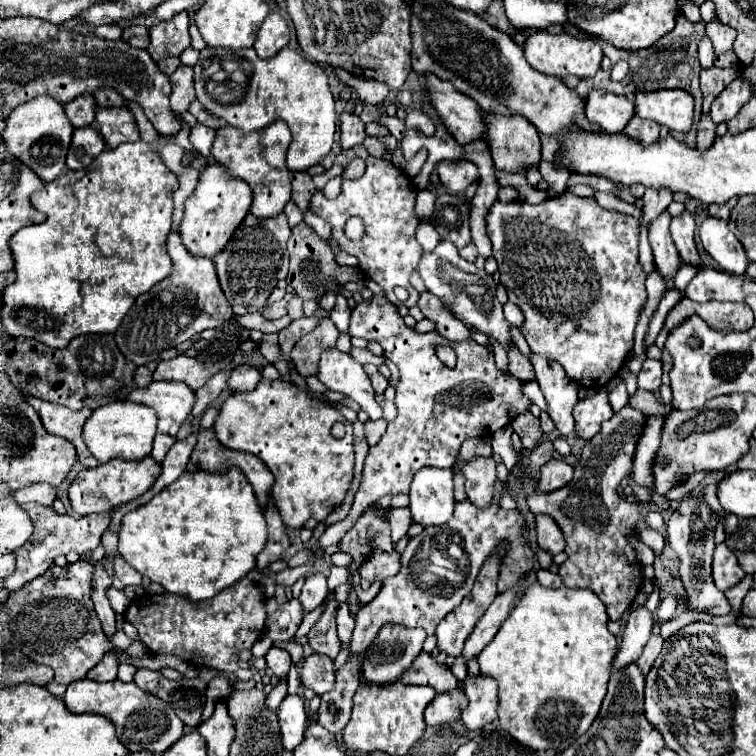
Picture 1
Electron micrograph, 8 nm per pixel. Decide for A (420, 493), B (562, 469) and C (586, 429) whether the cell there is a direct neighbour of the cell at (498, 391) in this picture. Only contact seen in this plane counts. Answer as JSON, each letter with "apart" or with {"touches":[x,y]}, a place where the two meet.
{"A":{"touches":[423,468]},"B":"apart","C":"apart"}

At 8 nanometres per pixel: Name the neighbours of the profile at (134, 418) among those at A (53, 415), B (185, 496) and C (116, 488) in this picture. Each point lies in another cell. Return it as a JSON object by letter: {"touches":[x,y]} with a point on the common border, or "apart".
{"A":{"touches":[85,442]},"B":"apart","C":{"touches":[125,459]}}

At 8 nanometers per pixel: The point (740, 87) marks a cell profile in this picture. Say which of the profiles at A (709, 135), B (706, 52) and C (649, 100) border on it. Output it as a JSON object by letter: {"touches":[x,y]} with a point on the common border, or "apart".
{"A":{"touches":[712,119]},"B":"apart","C":"apart"}

